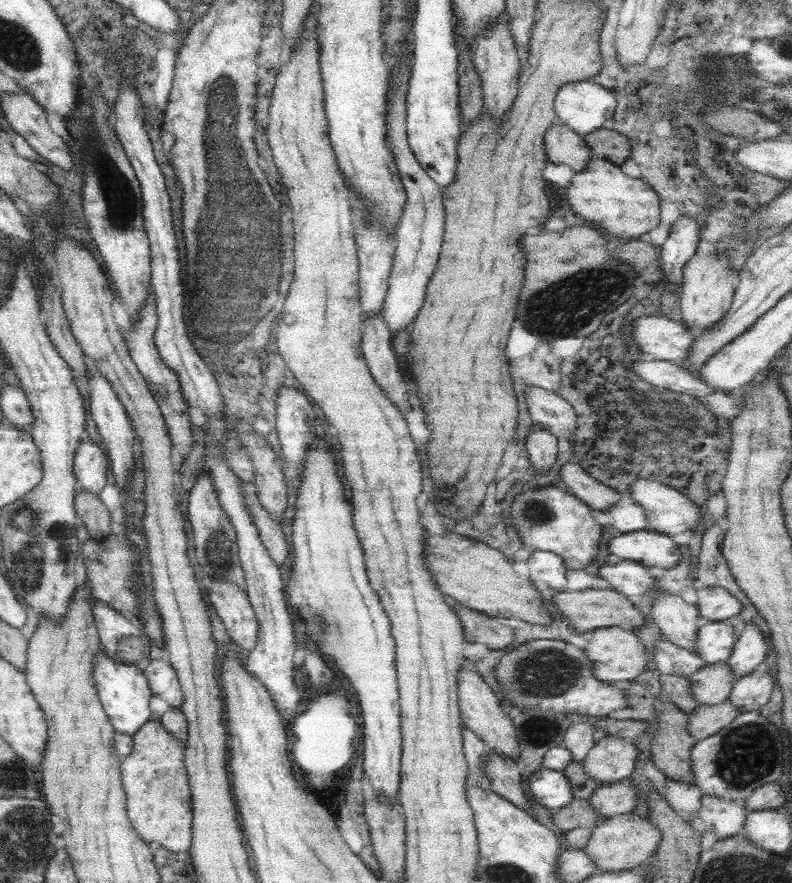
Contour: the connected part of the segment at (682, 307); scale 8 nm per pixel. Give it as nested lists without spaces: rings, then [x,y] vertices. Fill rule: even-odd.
[[[716,253],[715,259],[707,261],[707,257],[694,255],[683,265],[682,279],[678,288],[678,307],[680,321],[687,329],[687,333],[693,339],[700,336],[704,331],[708,331],[727,312],[732,299],[733,288],[729,285],[726,277],[726,270],[729,268],[728,260],[722,253]]]

